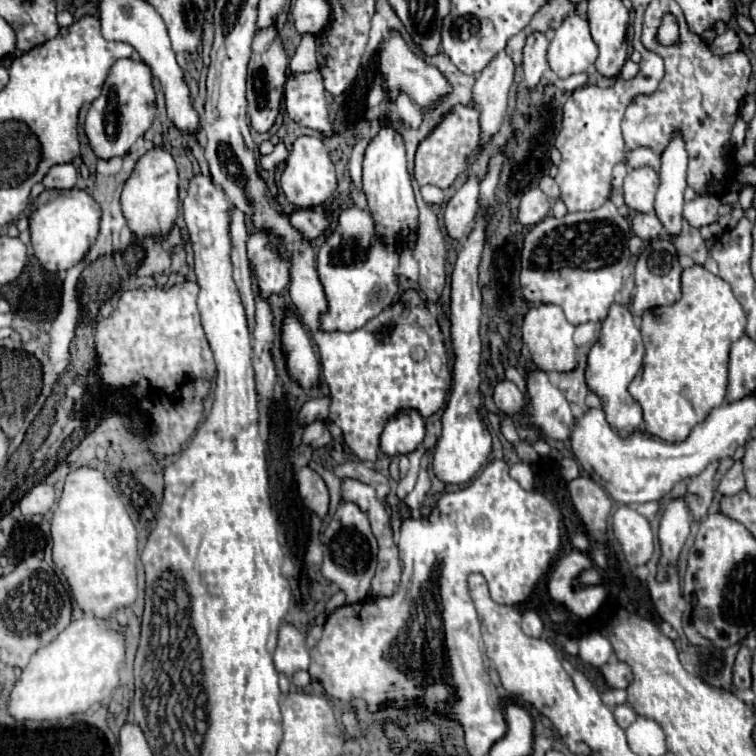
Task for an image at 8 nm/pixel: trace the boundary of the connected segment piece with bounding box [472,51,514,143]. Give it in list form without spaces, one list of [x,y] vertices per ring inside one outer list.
[[[500,51],[492,63],[480,73],[474,85],[474,103],[480,107],[482,143],[490,141],[498,131],[506,105],[510,85],[514,81],[514,61],[508,51]]]

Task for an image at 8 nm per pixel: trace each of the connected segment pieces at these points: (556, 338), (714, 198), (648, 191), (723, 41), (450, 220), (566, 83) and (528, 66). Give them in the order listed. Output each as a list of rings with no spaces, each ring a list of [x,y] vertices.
[[[534,305],[522,323],[522,341],[530,347],[534,365],[544,371],[572,371],[576,365],[576,345],[572,341],[574,325],[568,323],[564,311],[558,305]]]
[[[706,193],[694,201],[688,201],[684,205],[684,219],[690,225],[712,225],[718,223],[720,215],[718,215],[718,207],[720,207],[720,195],[714,193]]]
[[[652,167],[630,169],[624,179],[624,201],[632,211],[652,213],[660,175]]]
[[[726,31],[726,33],[722,33],[722,35],[718,35],[712,43],[710,43],[710,51],[714,53],[714,55],[728,55],[728,53],[734,53],[734,51],[738,51],[738,47],[740,47],[740,39],[738,39],[738,35],[734,33],[734,31]]]
[[[468,177],[468,181],[448,201],[444,211],[444,225],[450,237],[462,239],[472,229],[474,217],[480,209],[478,197],[480,197],[480,179]]]
[[[578,73],[578,75],[572,75],[568,79],[556,79],[556,87],[562,91],[574,91],[574,89],[586,85],[586,79],[588,79],[586,73]]]
[[[530,33],[528,39],[526,39],[526,45],[524,45],[524,59],[522,59],[522,65],[524,65],[524,79],[526,79],[526,85],[528,87],[536,87],[542,73],[546,71],[548,63],[546,63],[546,51],[548,51],[548,39],[544,33]]]

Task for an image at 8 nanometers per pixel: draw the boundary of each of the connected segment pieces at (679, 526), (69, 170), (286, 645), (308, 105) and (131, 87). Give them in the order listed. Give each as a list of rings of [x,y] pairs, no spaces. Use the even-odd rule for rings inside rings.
[[[682,497],[670,499],[666,505],[662,519],[660,519],[660,547],[662,547],[662,557],[660,557],[660,567],[658,567],[658,579],[666,577],[666,567],[674,565],[680,549],[686,543],[686,537],[690,535],[690,523],[692,515],[688,511],[688,503]]]
[[[62,163],[54,165],[42,183],[48,189],[72,189],[76,185],[76,179],[78,179],[76,167],[72,163]]]
[[[284,623],[280,627],[280,635],[278,635],[278,647],[274,653],[274,667],[278,673],[284,673],[286,677],[292,677],[296,671],[308,669],[310,657],[308,657],[308,649],[304,645],[304,635]]]
[[[320,71],[292,75],[284,89],[284,103],[292,121],[310,129],[318,129],[324,135],[332,135]]]
[[[118,59],[108,73],[108,79],[102,87],[102,95],[90,105],[86,115],[84,129],[94,155],[98,159],[124,157],[136,143],[136,139],[148,131],[148,127],[154,121],[154,113],[156,103],[154,103],[152,73],[148,65],[134,59]]]

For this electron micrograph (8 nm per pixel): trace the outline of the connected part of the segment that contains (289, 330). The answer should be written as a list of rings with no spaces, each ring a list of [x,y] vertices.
[[[288,315],[282,327],[282,351],[288,359],[288,371],[290,375],[302,385],[312,387],[320,379],[320,367],[318,359],[312,351],[312,343],[302,329],[302,325],[296,321],[296,317]]]

